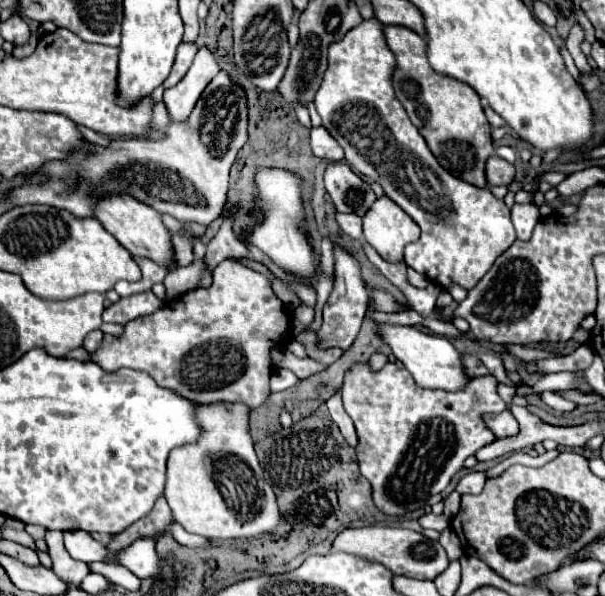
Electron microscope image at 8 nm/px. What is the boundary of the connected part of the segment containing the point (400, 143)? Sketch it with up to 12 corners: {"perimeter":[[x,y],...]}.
{"perimeter":[[384,25],[328,49],[322,125],[422,229],[404,261],[472,289],[516,239],[394,95]]}

